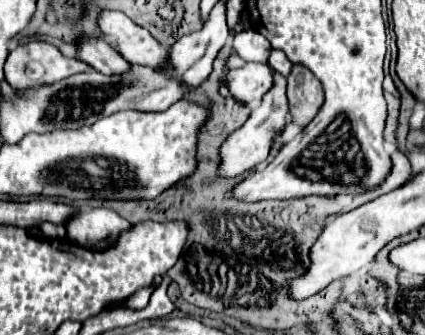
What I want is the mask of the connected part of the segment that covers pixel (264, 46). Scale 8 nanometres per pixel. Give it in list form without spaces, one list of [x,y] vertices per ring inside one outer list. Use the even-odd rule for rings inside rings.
[[[254,29],[236,33],[232,47],[236,49],[236,53],[242,59],[256,61],[256,63],[268,63],[268,53],[272,51],[268,39],[258,35],[258,31],[254,31]]]

